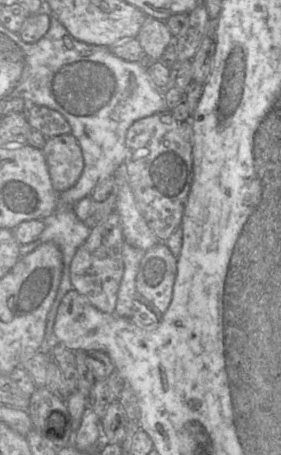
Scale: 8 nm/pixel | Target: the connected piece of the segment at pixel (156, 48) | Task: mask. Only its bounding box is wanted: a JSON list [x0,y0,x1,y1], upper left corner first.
[136,17,174,61]

